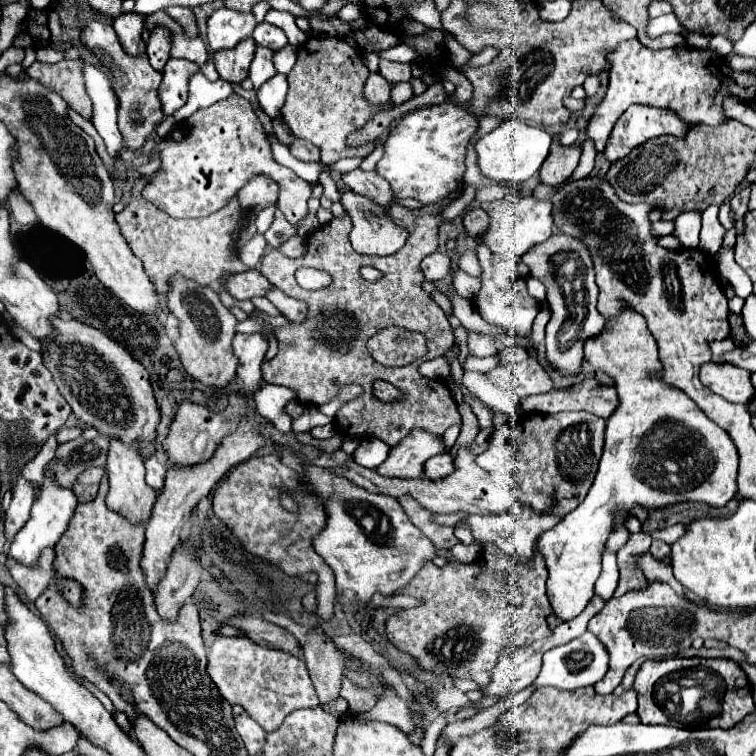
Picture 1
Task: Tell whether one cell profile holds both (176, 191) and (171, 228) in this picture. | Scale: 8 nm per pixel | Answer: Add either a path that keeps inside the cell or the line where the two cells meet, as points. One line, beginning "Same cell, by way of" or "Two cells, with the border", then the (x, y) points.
Two cells, with the border (143, 179), (144, 187), (141, 191), (143, 199), (153, 203), (153, 205), (162, 209), (173, 219), (205, 218), (225, 207), (231, 199), (236, 198)

